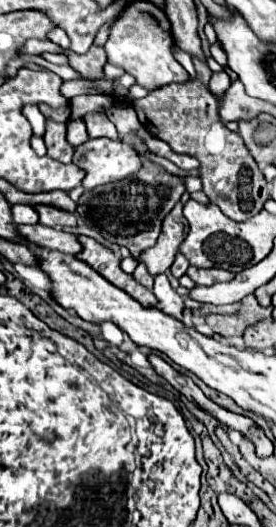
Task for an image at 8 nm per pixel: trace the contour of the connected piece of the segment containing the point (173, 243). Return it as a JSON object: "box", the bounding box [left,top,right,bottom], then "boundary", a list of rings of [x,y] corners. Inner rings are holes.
{"box":[141,203,187,275],"boundary":[[[177,203],[163,221],[157,245],[141,255],[151,275],[161,275],[173,265],[175,255],[179,253],[179,245],[185,239],[185,231],[187,231],[187,221],[183,217],[183,205]]]}

